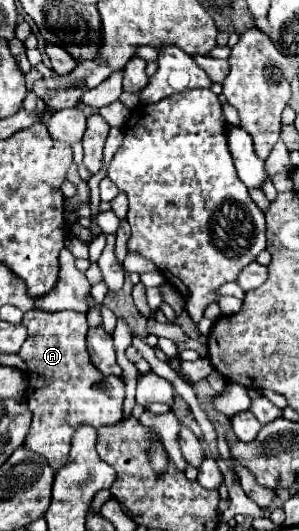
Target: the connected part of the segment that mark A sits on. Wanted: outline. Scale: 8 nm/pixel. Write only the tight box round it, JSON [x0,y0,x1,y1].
[20,311,124,471]

